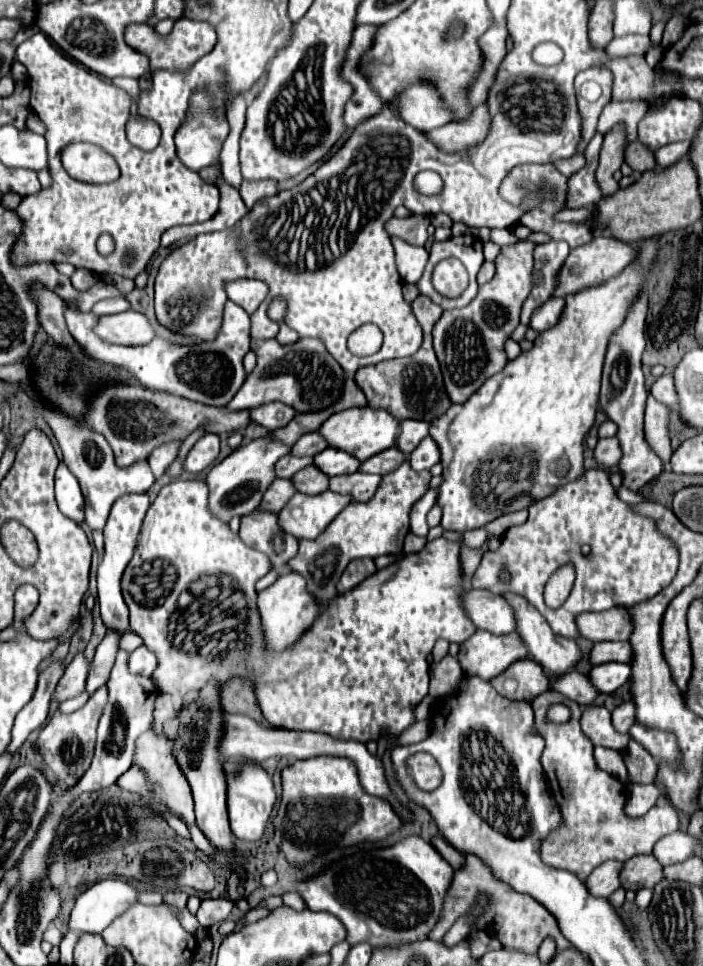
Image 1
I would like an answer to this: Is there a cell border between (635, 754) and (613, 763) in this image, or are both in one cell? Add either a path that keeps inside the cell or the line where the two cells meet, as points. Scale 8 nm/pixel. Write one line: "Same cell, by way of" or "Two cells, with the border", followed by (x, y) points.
Two cells, with the border (621, 751), (624, 760), (624, 765), (627, 769), (629, 785)

